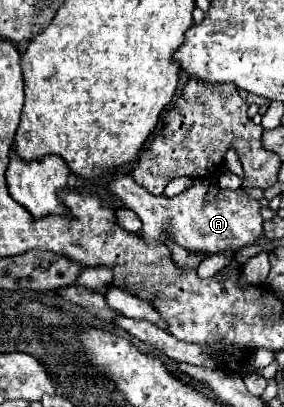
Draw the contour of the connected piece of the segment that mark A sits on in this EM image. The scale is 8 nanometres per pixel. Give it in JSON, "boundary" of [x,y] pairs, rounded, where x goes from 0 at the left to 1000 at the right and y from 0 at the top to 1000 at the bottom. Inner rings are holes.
{"boundary":[[[394,428],[380,432],[380,462],[394,477],[437,491],[444,511],[472,516],[500,541],[500,585],[514,595],[563,590],[577,595],[577,570],[599,570],[620,585],[620,600],[683,614],[725,619],[746,629],[775,614],[817,609],[824,619],[852,604],[887,600],[908,580],[923,580],[923,536],[915,536],[915,501],[908,491],[866,482],[852,467],[775,467],[746,496],[718,496],[732,457],[725,442],[690,442],[683,457],[648,467],[641,477],[592,486],[592,482],[542,482],[500,457],[486,457],[465,432],[451,428]]]}

